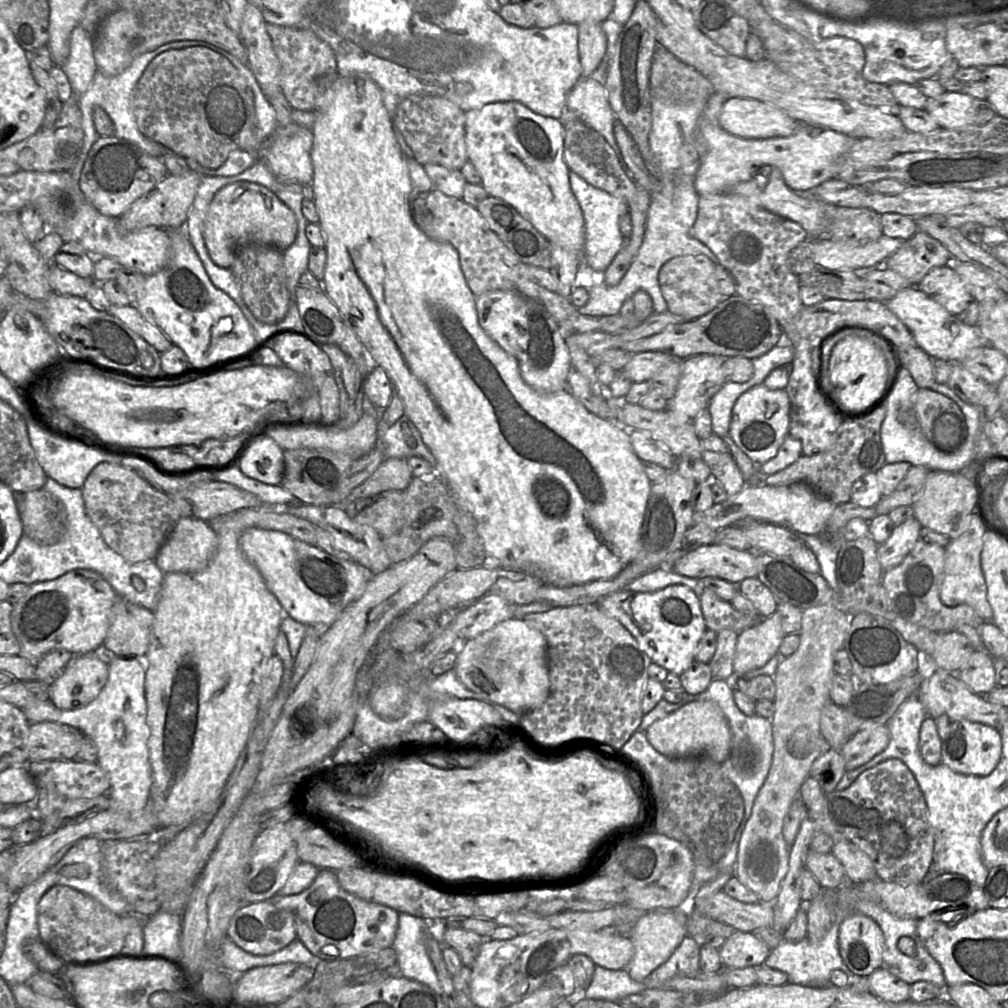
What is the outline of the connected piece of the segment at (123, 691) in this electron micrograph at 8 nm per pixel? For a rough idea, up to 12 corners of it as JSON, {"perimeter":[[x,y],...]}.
{"perimeter":[[114,657],[99,695],[29,723],[77,728],[97,746],[109,809],[148,804],[145,659]]}

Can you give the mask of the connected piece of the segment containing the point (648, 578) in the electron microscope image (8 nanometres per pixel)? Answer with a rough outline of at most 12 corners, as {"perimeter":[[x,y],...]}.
{"perimeter":[[672,567],[648,572],[629,583],[632,592],[655,592],[669,585],[690,587],[698,598],[701,579],[677,574]]}

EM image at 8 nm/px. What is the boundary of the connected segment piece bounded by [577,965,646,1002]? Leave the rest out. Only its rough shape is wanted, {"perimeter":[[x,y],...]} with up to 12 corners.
{"perimeter":[[596,965],[577,996],[619,1002],[645,990],[627,969]]}

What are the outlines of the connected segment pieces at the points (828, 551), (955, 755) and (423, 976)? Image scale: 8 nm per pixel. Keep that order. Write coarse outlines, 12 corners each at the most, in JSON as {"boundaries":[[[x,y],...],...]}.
{"boundaries":[[[796,532],[815,554],[820,574],[839,593],[836,578],[838,550],[818,535]],[[942,714],[941,762],[986,776],[1002,754],[999,729]],[[398,913],[399,974],[441,995],[424,937],[442,946],[443,921]]]}

